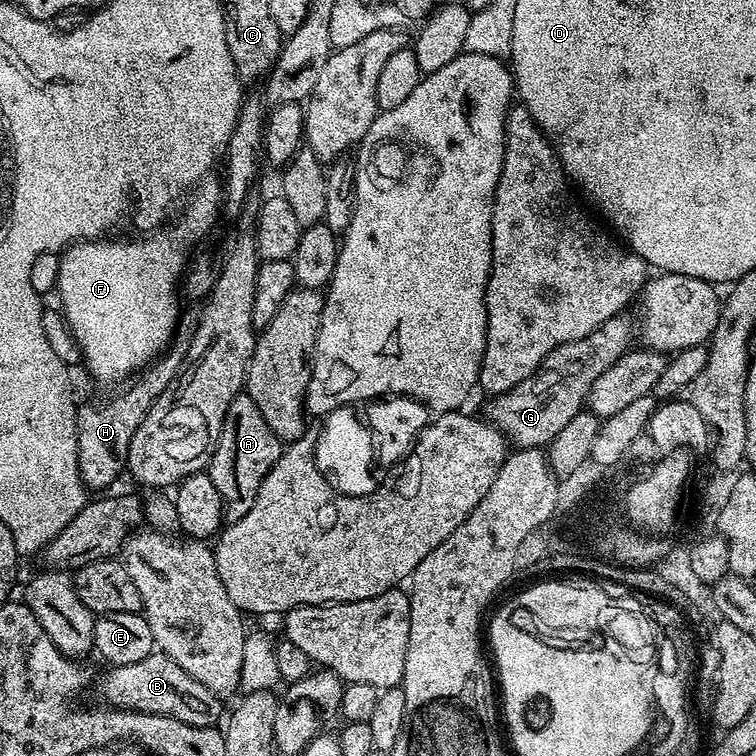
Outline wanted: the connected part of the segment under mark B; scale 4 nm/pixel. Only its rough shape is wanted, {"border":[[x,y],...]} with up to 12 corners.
{"border":[[159,650],[112,666],[105,705],[221,723],[221,697]]}

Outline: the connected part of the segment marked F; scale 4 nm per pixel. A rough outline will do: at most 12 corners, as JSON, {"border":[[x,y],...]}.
{"border":[[221,185],[149,240],[59,257],[59,307],[94,379],[124,380],[172,343],[188,248]]}

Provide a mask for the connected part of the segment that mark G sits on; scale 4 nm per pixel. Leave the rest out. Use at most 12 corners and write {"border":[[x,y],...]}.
{"border":[[634,320],[550,350],[489,399],[509,445],[543,449],[634,344]]}

